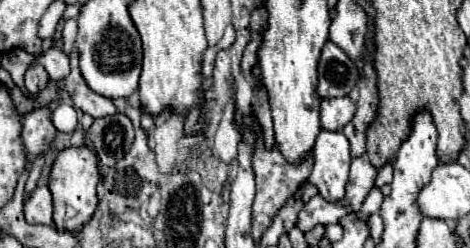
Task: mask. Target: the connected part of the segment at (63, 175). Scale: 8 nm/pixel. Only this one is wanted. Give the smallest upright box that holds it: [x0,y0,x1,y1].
[49,147,99,231]

